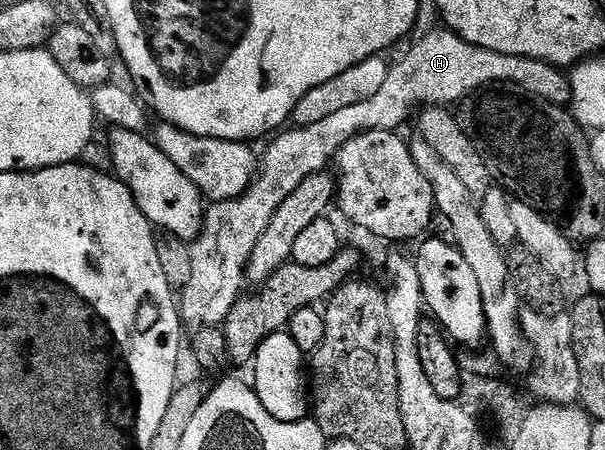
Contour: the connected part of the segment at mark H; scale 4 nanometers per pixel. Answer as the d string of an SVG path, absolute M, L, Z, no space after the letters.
M434 29L420 36L422 39L402 57L396 64L390 66L387 81L375 92L375 97L368 101L359 101L359 105L350 105L340 113L331 113L331 117L323 117L323 121L315 121L315 125L306 127L291 127L278 132L265 153L262 152L257 176L253 183L239 198L228 199L225 202L212 202L207 208L201 231L196 239L192 240L191 247L191 276L187 285L182 288L179 297L179 310L182 322L193 331L205 327L220 326L234 307L235 301L240 299L245 286L245 269L250 261L251 253L258 244L263 230L270 224L271 217L276 209L312 175L324 172L325 167L336 160L338 152L347 141L359 137L368 131L396 132L409 119L409 110L412 107L445 107L446 105L460 104L470 95L488 89L494 85L512 85L544 103L565 105L570 102L569 75L560 67L552 67L549 63L540 63L531 57L511 57L503 53L491 53L491 49L479 49L467 41L459 38L454 31L448 29Z

